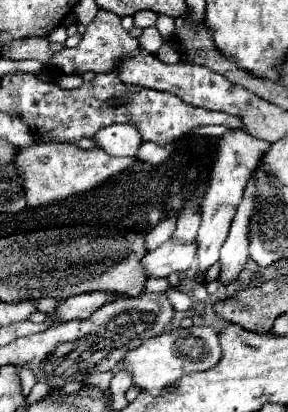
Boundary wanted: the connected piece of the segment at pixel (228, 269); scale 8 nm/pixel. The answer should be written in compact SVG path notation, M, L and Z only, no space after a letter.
M249 180L245 188L245 196L237 208L237 214L233 218L229 236L221 248L221 272L219 272L219 282L221 284L231 284L243 270L247 258L249 258L249 220L251 220L251 210L255 208L255 182Z

